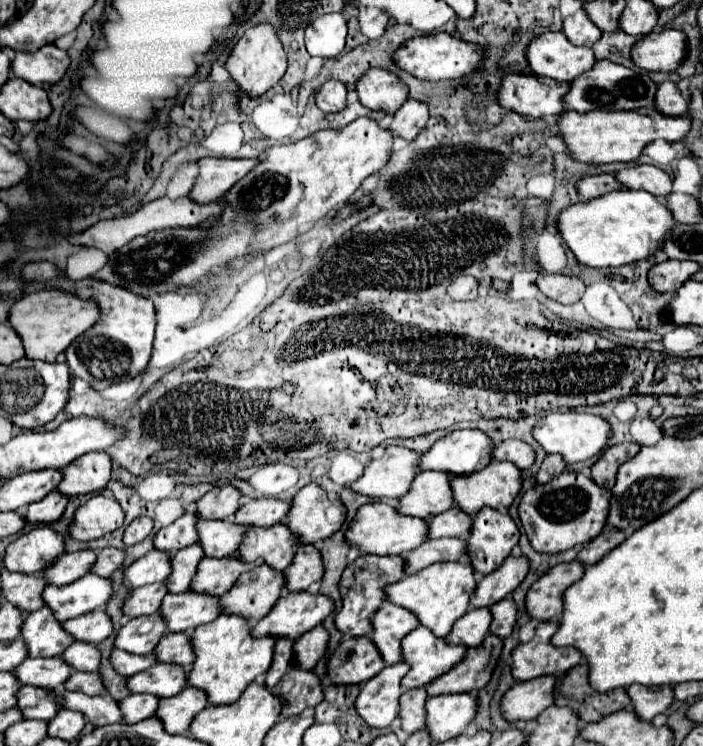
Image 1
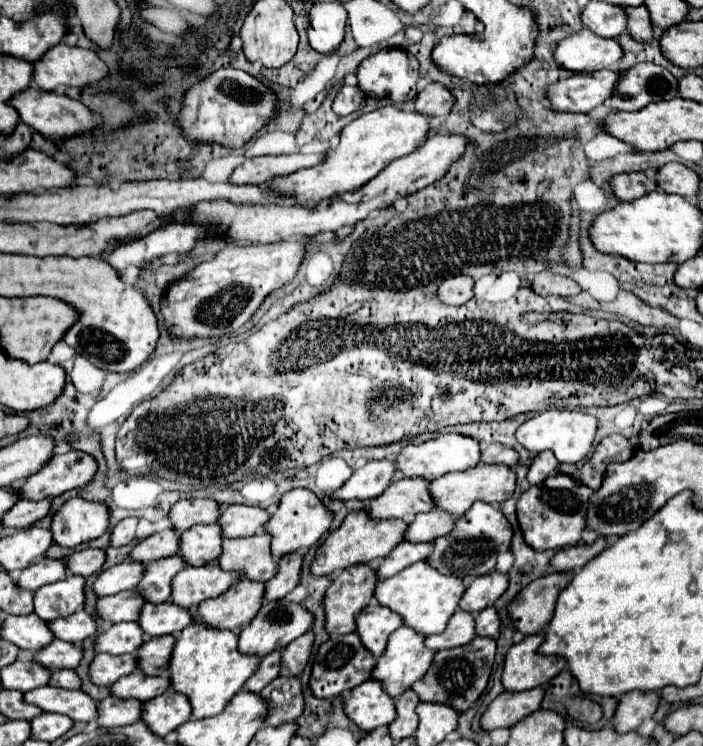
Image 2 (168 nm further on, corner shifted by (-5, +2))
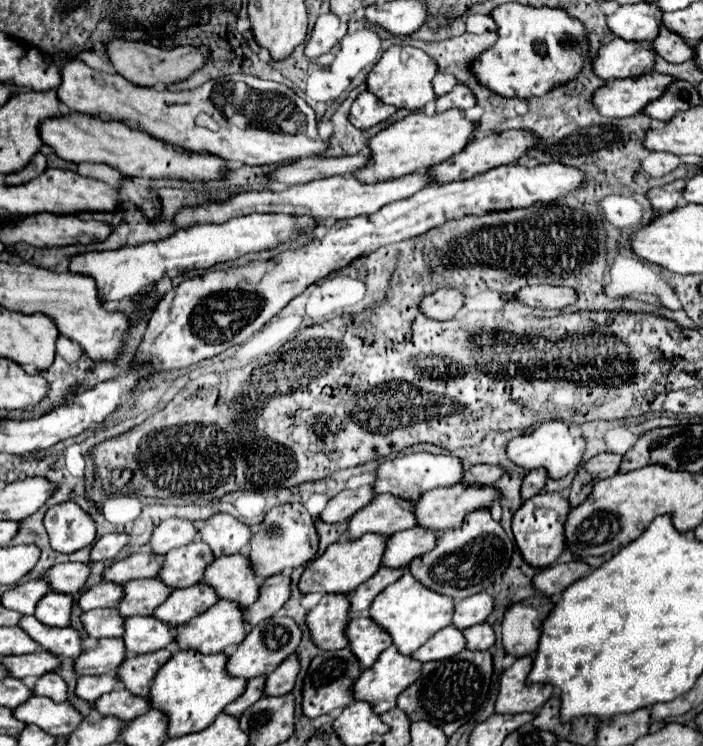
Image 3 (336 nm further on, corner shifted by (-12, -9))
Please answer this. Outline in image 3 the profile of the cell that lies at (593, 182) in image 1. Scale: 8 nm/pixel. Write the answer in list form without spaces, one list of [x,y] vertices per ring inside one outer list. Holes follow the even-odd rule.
[[[674,180],[666,186],[652,188],[652,190],[648,190],[648,200],[652,202],[652,206],[658,212],[670,212],[684,202],[684,198],[682,198],[684,186],[686,186],[686,180]]]

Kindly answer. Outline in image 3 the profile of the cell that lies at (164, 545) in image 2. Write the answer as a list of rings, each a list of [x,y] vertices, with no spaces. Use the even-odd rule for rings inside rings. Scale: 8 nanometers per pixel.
[[[140,552],[128,558],[122,558],[114,564],[110,564],[104,572],[102,578],[108,582],[116,584],[126,584],[128,580],[138,580],[138,578],[154,578],[160,570],[162,562],[152,554],[152,552]]]

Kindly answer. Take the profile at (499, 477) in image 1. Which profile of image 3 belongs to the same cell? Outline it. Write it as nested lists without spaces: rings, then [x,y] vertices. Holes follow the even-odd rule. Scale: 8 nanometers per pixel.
[[[454,484],[448,488],[436,488],[426,492],[424,496],[420,496],[414,502],[414,516],[416,516],[416,524],[422,528],[430,528],[434,532],[444,532],[450,528],[456,528],[462,524],[464,516],[470,510],[478,510],[478,508],[488,508],[492,506],[492,502],[498,500],[496,490],[492,486],[468,486],[468,484]]]

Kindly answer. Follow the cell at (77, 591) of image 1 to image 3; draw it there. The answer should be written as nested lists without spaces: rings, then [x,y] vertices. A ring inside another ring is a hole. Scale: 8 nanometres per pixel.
[[[48,592],[36,604],[36,618],[46,626],[68,626],[70,624],[72,598],[60,592]]]

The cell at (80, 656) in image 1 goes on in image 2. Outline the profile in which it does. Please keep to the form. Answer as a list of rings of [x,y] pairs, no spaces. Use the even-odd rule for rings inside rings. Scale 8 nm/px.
[[[55,639],[53,645],[47,645],[45,649],[37,651],[33,659],[51,671],[77,669],[83,659],[83,647],[81,643],[67,643],[67,641]]]

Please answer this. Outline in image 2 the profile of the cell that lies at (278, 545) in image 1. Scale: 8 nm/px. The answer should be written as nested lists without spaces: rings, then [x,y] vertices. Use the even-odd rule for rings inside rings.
[[[269,533],[225,539],[219,563],[221,569],[243,571],[243,577],[255,581],[269,581],[277,573],[277,561],[269,549]]]

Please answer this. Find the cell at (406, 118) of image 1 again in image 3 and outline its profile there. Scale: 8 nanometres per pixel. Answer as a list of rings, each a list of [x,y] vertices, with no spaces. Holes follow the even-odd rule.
[[[458,84],[452,92],[440,96],[436,100],[436,112],[444,112],[448,108],[460,108],[460,110],[468,110],[476,104],[476,96],[470,92],[470,88],[466,84]]]

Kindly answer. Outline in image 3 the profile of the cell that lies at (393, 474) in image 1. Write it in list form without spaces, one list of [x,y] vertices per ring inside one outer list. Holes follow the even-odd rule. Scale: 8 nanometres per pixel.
[[[362,486],[358,490],[342,490],[326,504],[318,520],[326,524],[344,524],[354,516],[358,508],[364,508],[370,500],[372,500],[372,486]]]

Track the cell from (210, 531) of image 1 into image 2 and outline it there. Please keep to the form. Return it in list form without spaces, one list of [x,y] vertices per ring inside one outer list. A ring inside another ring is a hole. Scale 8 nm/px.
[[[195,525],[181,533],[181,557],[189,565],[205,565],[221,555],[221,525]]]

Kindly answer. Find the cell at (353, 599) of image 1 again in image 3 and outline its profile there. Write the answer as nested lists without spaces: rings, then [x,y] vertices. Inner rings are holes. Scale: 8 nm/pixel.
[[[326,594],[320,602],[306,614],[306,626],[310,638],[320,650],[340,650],[348,646],[344,634],[348,620],[348,600],[340,594]]]

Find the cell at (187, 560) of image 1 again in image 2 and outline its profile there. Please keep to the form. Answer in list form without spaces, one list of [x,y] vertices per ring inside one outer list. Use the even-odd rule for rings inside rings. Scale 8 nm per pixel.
[[[179,555],[165,557],[161,561],[153,561],[145,565],[145,575],[137,585],[137,591],[151,603],[163,603],[171,597],[171,581],[173,577],[185,569],[185,561]]]

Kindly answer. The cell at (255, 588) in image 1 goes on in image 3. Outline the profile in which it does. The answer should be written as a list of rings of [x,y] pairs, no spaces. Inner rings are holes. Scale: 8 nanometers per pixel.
[[[218,600],[204,614],[178,626],[174,642],[180,650],[216,654],[228,646],[238,646],[244,636],[242,608],[230,600]]]

